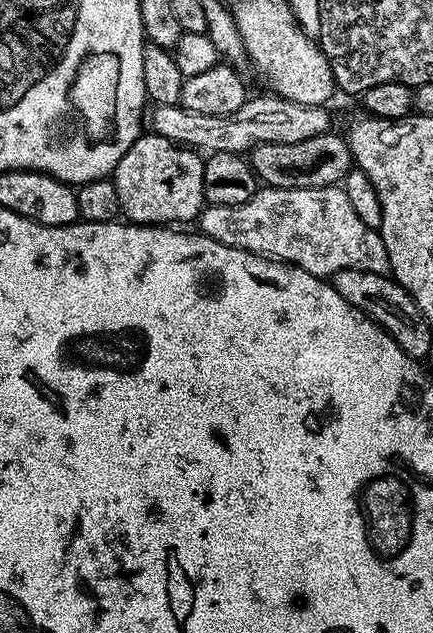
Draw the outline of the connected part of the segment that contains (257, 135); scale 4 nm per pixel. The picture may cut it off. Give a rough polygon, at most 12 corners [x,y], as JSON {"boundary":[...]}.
{"boundary":[[271,92],[226,116],[153,105],[151,129],[200,152],[247,155],[329,133],[324,106]]}

